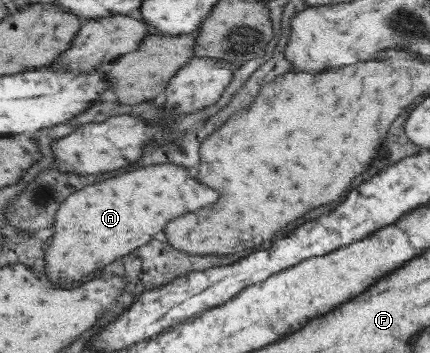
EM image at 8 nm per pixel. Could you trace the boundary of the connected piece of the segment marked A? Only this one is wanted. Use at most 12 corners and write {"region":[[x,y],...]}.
{"region":[[176,165],[60,203],[48,279],[74,279],[216,201]]}

